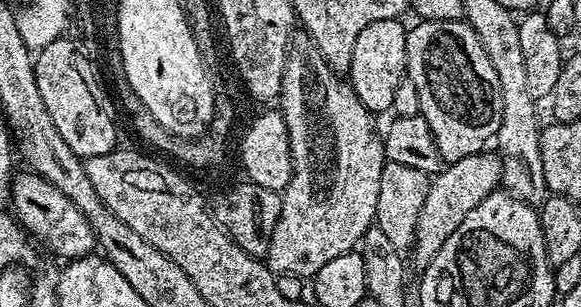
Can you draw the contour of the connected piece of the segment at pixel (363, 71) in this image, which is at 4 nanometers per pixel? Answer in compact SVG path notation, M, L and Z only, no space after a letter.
M402 19L372 21L372 25L364 25L360 37L356 37L348 82L354 88L358 100L372 113L389 112L397 86L400 85L402 79L407 78L406 32L408 27L404 24Z

